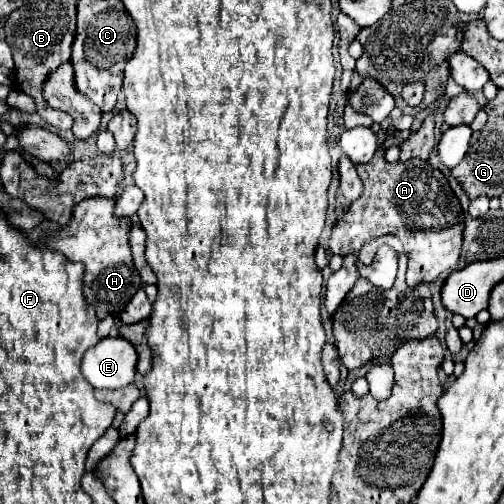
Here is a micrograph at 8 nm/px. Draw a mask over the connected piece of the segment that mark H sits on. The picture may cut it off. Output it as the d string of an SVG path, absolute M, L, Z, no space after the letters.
M88 198L80 202L74 210L74 218L68 228L50 234L46 246L62 252L72 262L82 262L86 266L84 274L84 294L100 318L108 314L118 314L130 302L130 298L142 288L140 274L132 260L130 250L130 218L114 216L114 198Z

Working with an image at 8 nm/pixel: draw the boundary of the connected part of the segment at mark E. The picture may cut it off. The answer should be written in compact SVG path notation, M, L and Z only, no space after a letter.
M106 336L82 360L82 374L94 388L120 390L134 382L138 354L122 336Z

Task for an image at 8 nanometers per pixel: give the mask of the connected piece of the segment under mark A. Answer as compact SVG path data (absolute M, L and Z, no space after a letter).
M382 150L370 162L358 164L356 170L364 182L364 190L336 222L328 242L330 252L338 256L358 254L368 240L394 234L402 240L408 258L408 286L436 282L440 276L452 274L458 268L462 248L464 212L446 176L430 162L420 162L418 158L388 164Z

